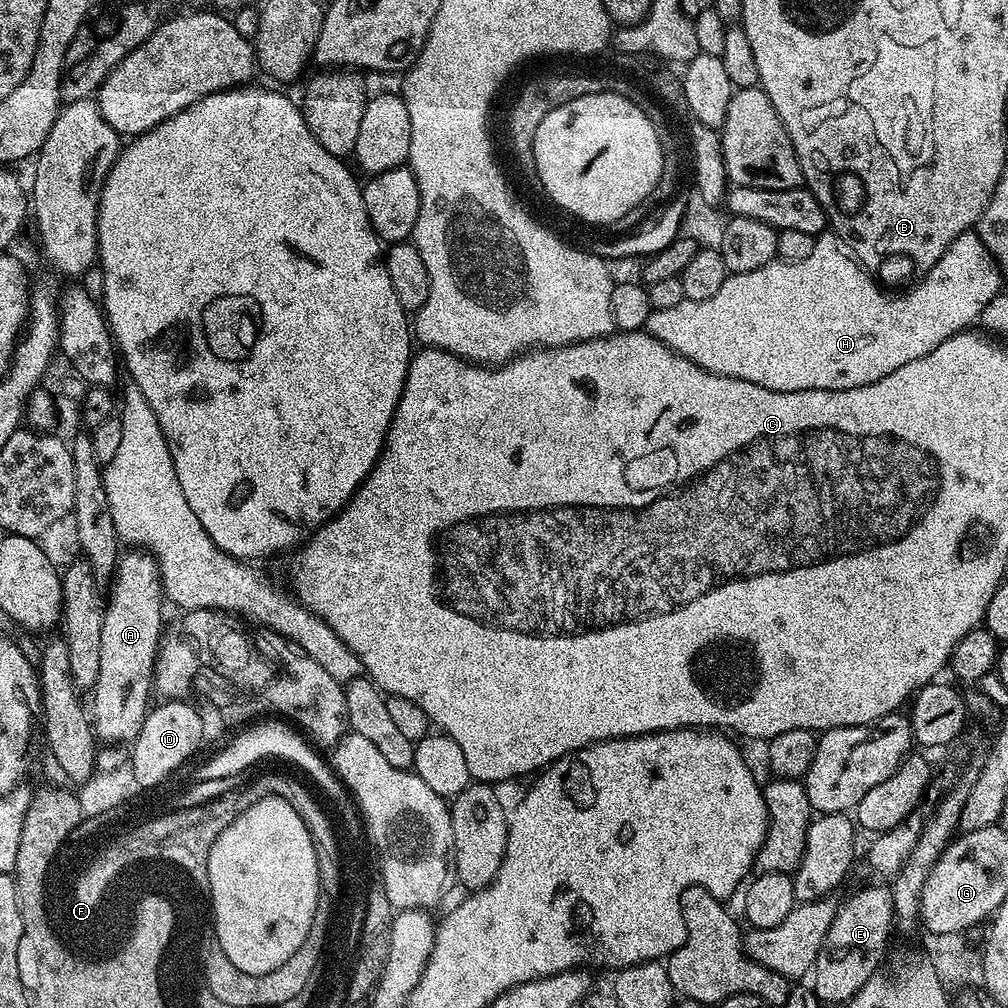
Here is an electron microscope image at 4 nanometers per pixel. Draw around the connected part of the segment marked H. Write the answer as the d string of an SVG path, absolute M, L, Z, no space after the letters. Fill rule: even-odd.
M825 230L816 237L814 254L810 254L810 258L802 258L802 262L790 262L789 264L773 262L758 270L729 274L726 282L722 282L722 290L718 290L718 294L714 294L714 298L684 299L682 302L678 302L678 306L670 306L670 310L662 313L664 328L655 329L654 334L664 341L667 348L672 348L679 356L685 356L691 364L696 364L700 368L706 369L707 372L713 372L715 376L738 378L746 382L754 382L758 386L766 386L766 390L778 390L779 392L854 390L858 386L870 386L874 382L878 382L878 378L886 378L886 374L894 374L894 370L898 370L898 366L906 366L906 362L914 362L914 358L922 358L926 354L930 354L930 350L934 350L934 346L942 346L942 342L946 342L946 338L971 329L979 321L985 306L1000 295L1002 291L1000 275L1002 275L1002 269L982 242L979 231L969 230L958 234L958 238L954 238L954 242L948 247L946 254L942 254L942 258L938 258L936 265L907 289L909 292L905 296L887 296L886 293L880 292L884 291L881 285L845 251L840 237L831 230Z

